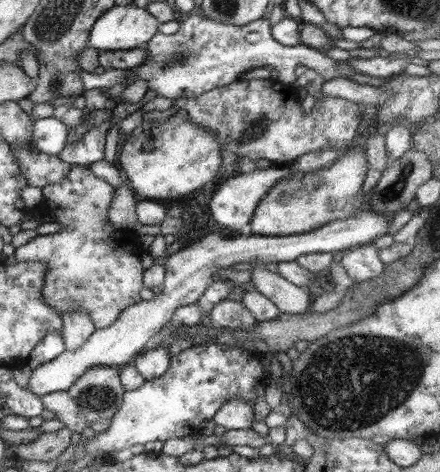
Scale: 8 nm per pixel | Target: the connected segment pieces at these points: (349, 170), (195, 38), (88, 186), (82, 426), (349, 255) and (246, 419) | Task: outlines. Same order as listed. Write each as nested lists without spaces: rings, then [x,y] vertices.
[[[361,145],[347,149],[339,159],[316,172],[294,172],[282,178],[278,184],[269,190],[269,193],[259,202],[258,209],[250,225],[252,233],[260,236],[288,236],[310,233],[321,229],[331,222],[354,216],[362,204],[362,182],[366,176],[366,147]]]
[[[190,16],[190,18],[186,18],[184,22],[180,23],[178,32],[172,35],[164,35],[158,32],[150,39],[149,43],[145,43],[144,49],[149,50],[149,58],[147,58],[145,64],[124,70],[127,72],[127,76],[125,76],[124,83],[122,83],[123,88],[138,80],[143,80],[148,84],[146,92],[156,92],[158,96],[179,101],[183,98],[202,96],[202,94],[217,87],[226,87],[238,80],[242,72],[253,68],[264,68],[265,66],[275,68],[280,74],[277,81],[286,85],[292,85],[297,80],[295,70],[296,66],[300,66],[300,64],[319,72],[324,77],[324,82],[332,82],[332,78],[336,77],[352,81],[352,78],[339,76],[337,64],[340,60],[330,59],[326,56],[325,50],[302,44],[290,47],[274,40],[270,21],[264,19],[252,22],[250,25],[234,26],[232,24],[224,25],[204,16]]]
[[[73,165],[68,176],[59,183],[46,185],[41,189],[41,201],[34,206],[32,214],[36,211],[42,215],[55,216],[55,222],[62,224],[62,230],[44,236],[37,235],[33,240],[15,248],[14,256],[18,262],[47,262],[45,284],[41,288],[42,298],[58,314],[64,315],[70,310],[85,310],[94,323],[95,330],[108,328],[117,321],[125,308],[140,302],[144,274],[144,266],[140,260],[140,254],[144,250],[140,248],[138,240],[132,240],[132,236],[110,224],[109,209],[115,200],[116,190],[108,182],[95,176],[90,169],[78,165]]]
[[[51,392],[41,396],[44,411],[48,417],[63,422],[76,438],[82,437],[82,432],[88,428],[87,418],[79,404],[69,395],[69,392]]]
[[[372,244],[345,250],[341,260],[342,266],[356,283],[375,279],[384,270],[384,262],[378,251]]]
[[[230,399],[213,416],[218,430],[246,430],[252,428],[253,406],[242,399]]]

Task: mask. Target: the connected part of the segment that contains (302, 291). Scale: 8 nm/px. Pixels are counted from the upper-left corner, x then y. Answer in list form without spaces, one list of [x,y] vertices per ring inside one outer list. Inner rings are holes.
[[[265,265],[251,268],[252,286],[268,300],[271,300],[281,313],[302,314],[310,309],[314,298],[310,290],[296,286],[276,272],[267,270]]]

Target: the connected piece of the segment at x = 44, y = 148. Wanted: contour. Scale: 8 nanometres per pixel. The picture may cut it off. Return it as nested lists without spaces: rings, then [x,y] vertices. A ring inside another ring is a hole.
[[[56,117],[36,118],[31,128],[31,144],[39,152],[57,155],[66,145],[66,124]]]

